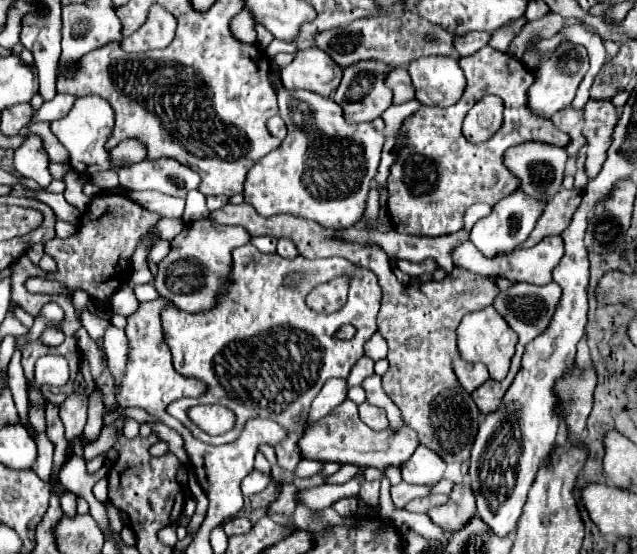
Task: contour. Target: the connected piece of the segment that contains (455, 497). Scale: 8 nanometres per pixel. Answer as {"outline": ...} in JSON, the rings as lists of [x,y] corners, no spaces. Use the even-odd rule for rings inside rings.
{"outline":[[[455,484],[449,502],[445,506],[437,506],[429,510],[431,520],[441,526],[445,532],[455,532],[475,516],[475,498],[473,490],[467,484]]]}

